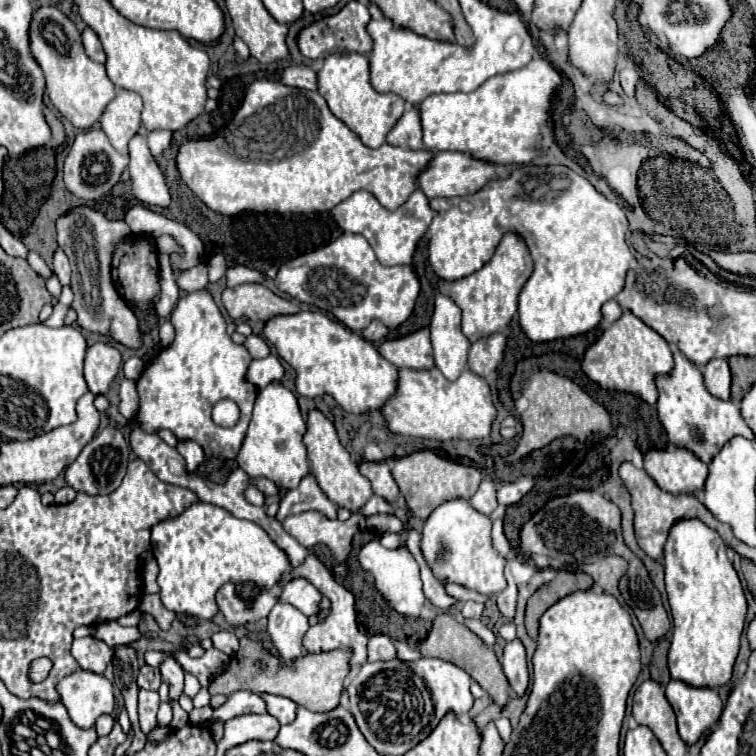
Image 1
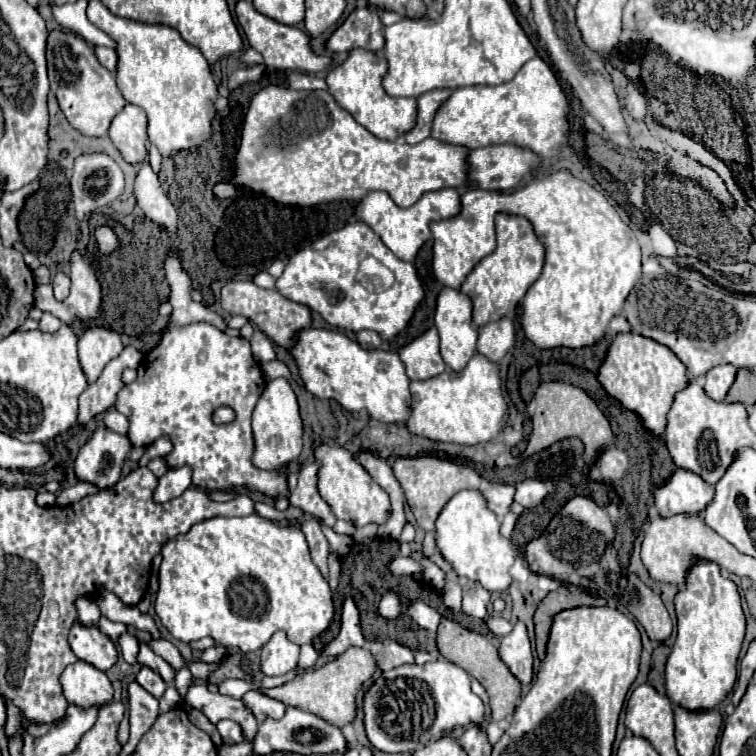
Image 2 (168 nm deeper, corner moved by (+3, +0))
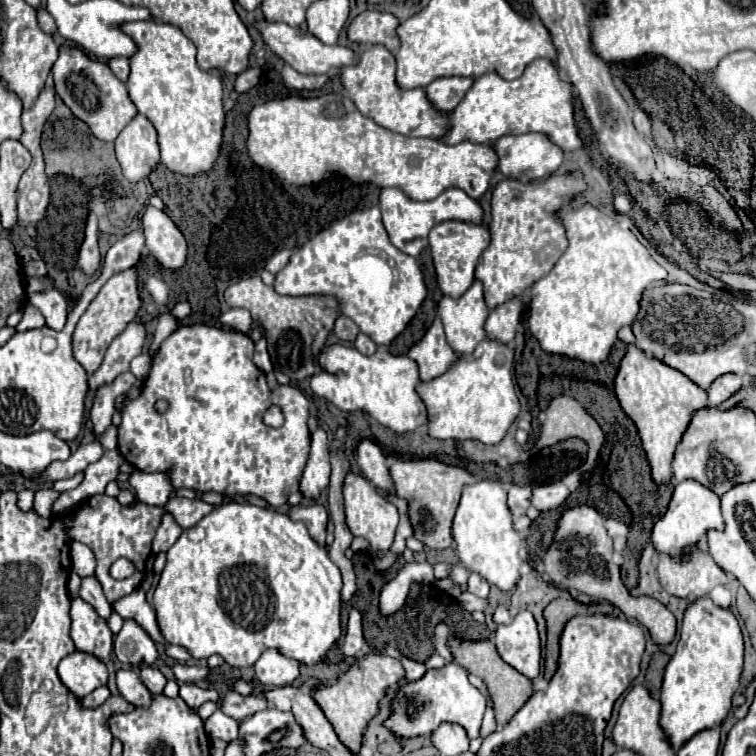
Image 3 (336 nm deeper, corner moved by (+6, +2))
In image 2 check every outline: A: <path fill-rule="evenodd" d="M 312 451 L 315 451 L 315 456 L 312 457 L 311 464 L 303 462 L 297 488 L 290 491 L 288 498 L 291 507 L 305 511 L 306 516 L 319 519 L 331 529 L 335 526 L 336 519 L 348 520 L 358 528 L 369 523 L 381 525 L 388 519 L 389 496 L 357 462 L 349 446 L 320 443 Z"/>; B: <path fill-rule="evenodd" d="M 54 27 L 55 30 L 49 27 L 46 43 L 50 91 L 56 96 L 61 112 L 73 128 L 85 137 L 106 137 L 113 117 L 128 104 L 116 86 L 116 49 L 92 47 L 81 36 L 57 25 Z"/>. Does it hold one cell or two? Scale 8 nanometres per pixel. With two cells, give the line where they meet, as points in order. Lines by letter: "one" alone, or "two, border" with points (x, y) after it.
A: two, border (312, 460), (319, 467), (316, 479), (318, 494), (329, 506), (336, 518)
B: two, border (93, 47), (92, 52), (96, 59), (113, 72)

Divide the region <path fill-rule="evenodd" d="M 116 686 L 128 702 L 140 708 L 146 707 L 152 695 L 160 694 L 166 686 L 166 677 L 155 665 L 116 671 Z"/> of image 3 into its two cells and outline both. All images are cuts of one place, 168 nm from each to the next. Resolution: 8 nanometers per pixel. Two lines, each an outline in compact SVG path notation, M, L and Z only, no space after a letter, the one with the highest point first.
M145 665L137 668L137 670L150 694L155 695L163 692L167 680L159 667L156 667L155 665Z
M136 668L120 669L115 673L116 686L123 698L137 708L146 707L150 704L152 694L142 682L139 671Z

